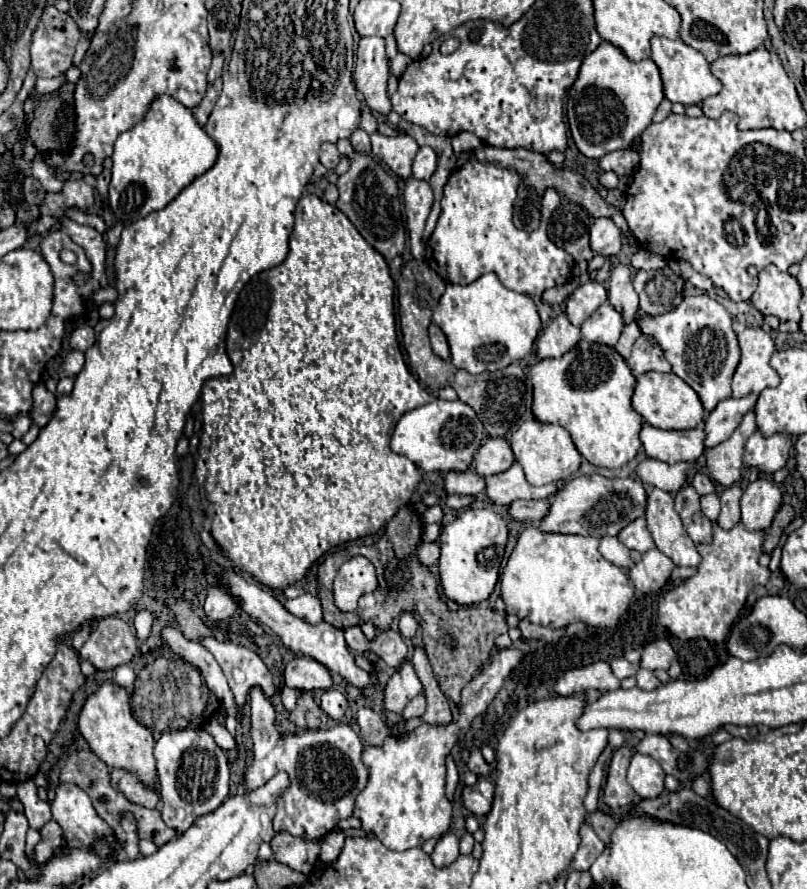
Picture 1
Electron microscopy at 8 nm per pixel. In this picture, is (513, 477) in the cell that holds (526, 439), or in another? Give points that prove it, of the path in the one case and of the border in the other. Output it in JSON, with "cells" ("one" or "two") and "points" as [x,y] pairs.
{"cells":"two","points":[[516,462],[523,468],[525,477],[531,485],[541,486],[555,481],[564,482]]}

